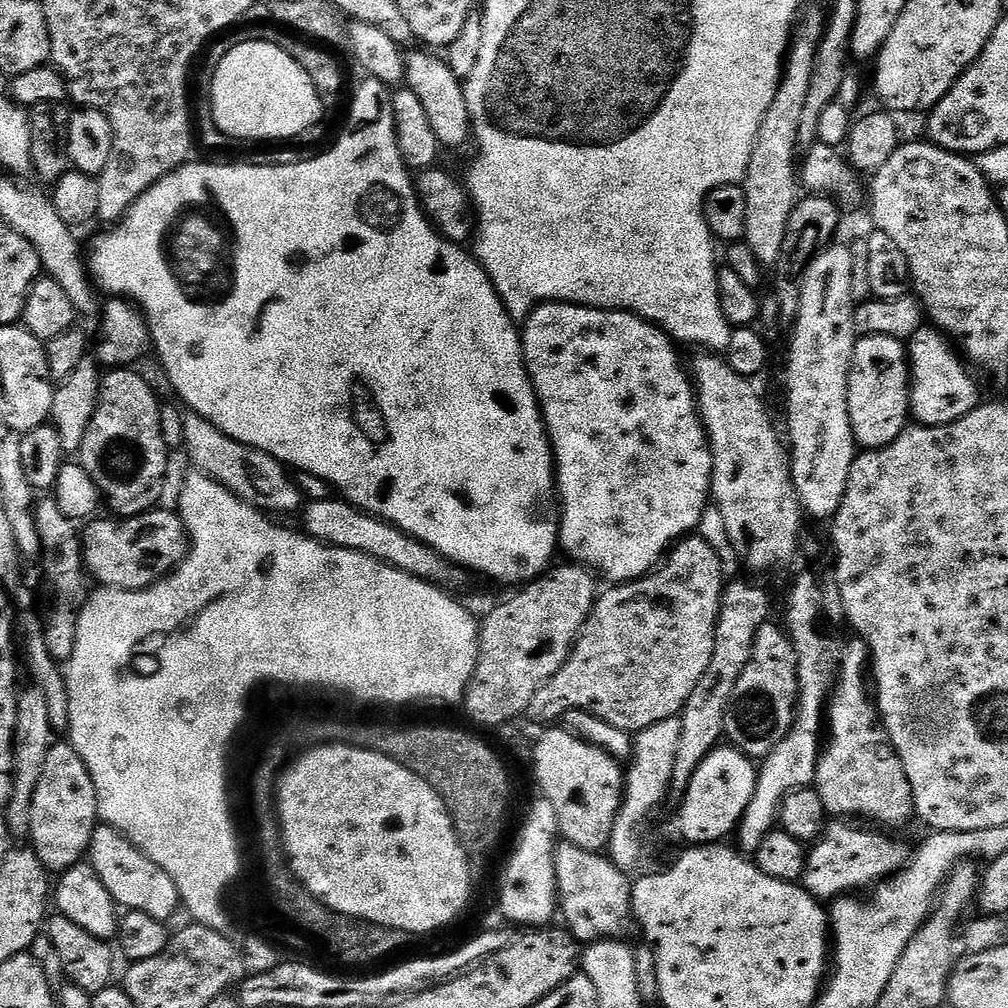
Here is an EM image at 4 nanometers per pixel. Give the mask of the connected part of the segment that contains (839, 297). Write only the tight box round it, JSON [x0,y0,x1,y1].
[784,242,858,522]

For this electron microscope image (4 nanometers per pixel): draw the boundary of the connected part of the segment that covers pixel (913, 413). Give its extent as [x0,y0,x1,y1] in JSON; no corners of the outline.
[906,326,982,426]

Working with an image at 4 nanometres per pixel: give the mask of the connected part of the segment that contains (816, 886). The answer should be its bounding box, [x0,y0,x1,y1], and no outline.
[802,823,910,902]

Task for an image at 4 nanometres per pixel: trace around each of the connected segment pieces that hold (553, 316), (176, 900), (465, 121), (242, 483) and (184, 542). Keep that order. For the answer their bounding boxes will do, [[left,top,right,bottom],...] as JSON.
[[522,304,712,585],[89,824,180,921],[404,50,473,149],[182,410,302,514],[82,506,190,592]]

